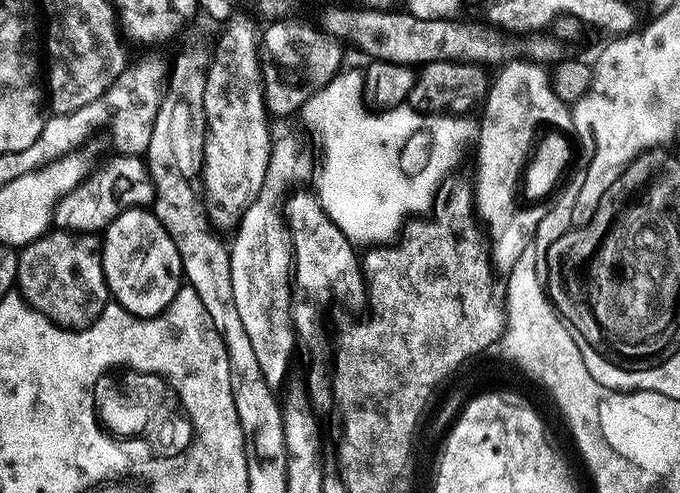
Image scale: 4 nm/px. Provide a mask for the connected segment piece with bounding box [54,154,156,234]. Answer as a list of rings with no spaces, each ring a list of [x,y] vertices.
[[[116,155],[112,164],[88,179],[60,200],[56,207],[55,223],[61,229],[76,233],[103,233],[110,221],[127,208],[142,208],[156,199],[156,187],[148,173],[148,165],[140,156]]]

